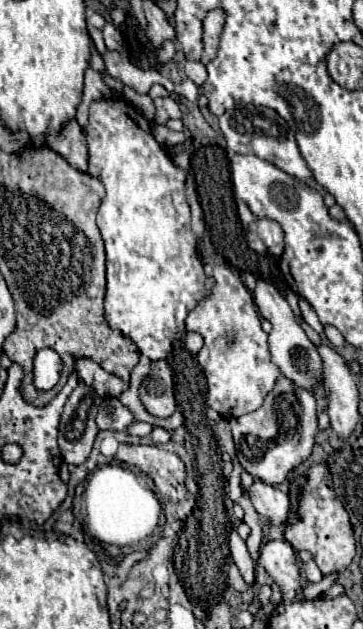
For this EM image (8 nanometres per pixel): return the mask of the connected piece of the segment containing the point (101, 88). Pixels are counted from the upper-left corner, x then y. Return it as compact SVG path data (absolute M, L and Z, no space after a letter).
M89 68L89 70L85 72L83 100L81 100L79 108L77 108L77 122L79 122L81 126L85 126L85 122L87 122L87 108L89 108L89 104L91 104L93 100L101 100L101 98L105 98L107 92L109 92L109 88L103 84L101 74L95 72L93 68Z

